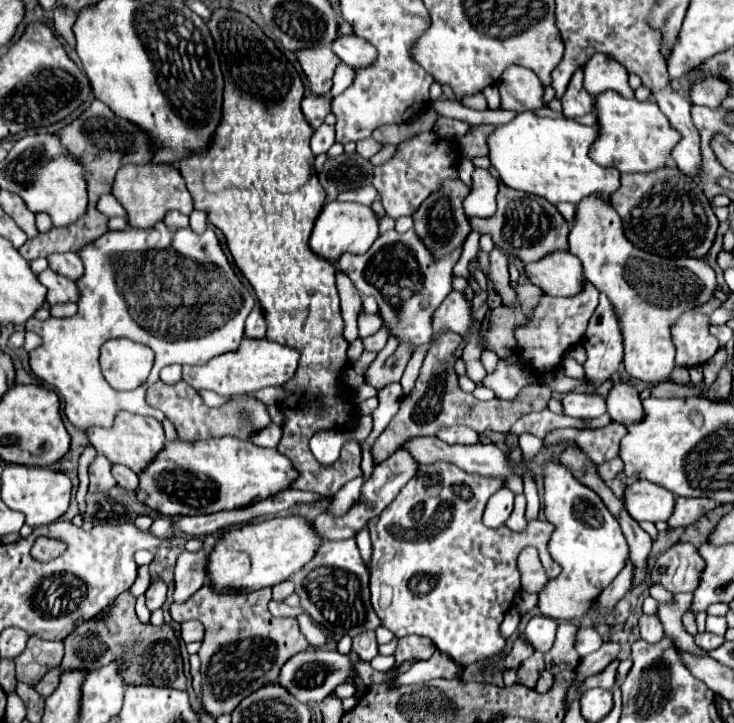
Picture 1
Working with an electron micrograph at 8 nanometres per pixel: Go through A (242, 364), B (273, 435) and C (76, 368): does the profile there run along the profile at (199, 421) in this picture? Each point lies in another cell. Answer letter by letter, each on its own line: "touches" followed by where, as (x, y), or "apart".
A: touches (190, 384)
B: touches (259, 430)
C: touches (149, 404)

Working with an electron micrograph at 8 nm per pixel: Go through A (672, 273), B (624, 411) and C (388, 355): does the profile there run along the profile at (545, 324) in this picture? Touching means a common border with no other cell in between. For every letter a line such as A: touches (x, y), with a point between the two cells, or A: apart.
A: touches (592, 284)
B: apart
C: apart

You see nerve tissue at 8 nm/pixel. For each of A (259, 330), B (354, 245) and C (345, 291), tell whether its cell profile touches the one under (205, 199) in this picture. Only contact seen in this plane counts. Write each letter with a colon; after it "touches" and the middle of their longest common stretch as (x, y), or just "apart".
A: touches (263, 318)
B: touches (310, 236)
C: touches (340, 309)

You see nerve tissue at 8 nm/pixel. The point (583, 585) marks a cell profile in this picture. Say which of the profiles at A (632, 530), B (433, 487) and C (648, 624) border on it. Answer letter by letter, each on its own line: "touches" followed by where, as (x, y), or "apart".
A: touches (625, 539)
B: touches (549, 551)
C: apart

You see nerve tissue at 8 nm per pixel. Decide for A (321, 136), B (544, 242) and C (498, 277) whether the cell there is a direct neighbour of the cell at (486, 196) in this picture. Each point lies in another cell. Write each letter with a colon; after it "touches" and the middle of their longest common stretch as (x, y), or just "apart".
A: apart
B: touches (496, 206)
C: apart

